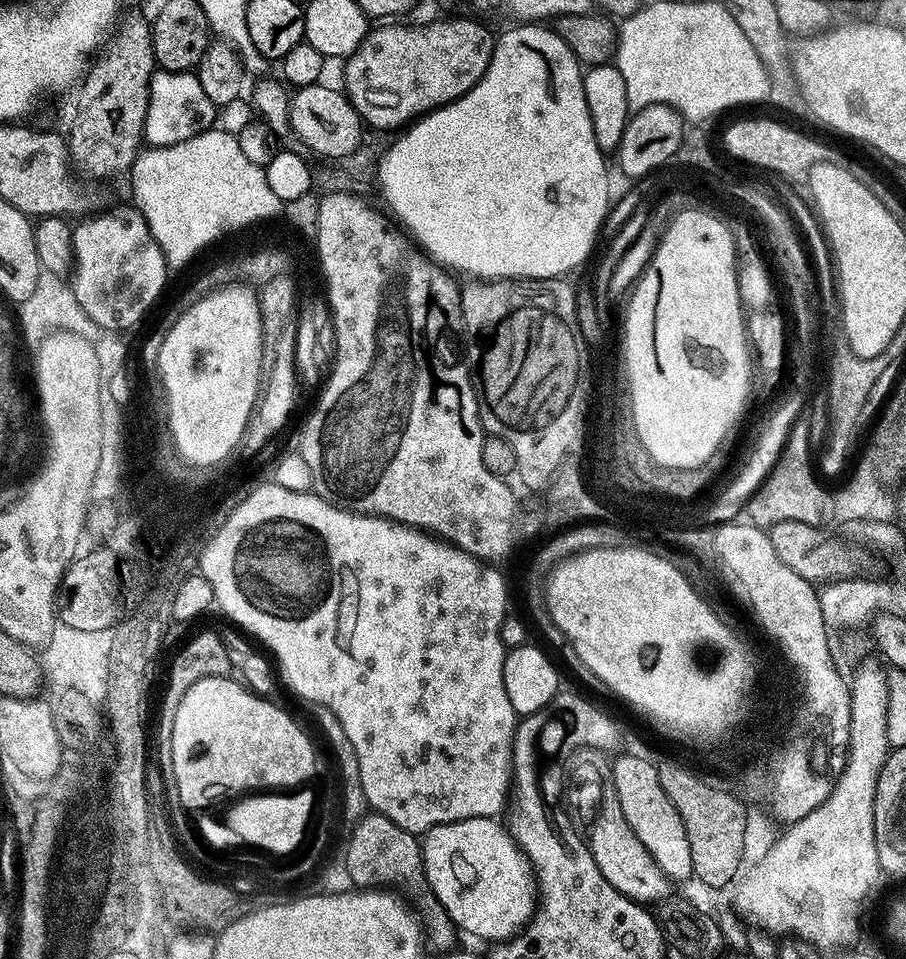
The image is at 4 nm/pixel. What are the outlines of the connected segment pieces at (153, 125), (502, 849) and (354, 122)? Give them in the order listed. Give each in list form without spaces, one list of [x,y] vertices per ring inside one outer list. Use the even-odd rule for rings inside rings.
[[[156,70],[149,82],[149,108],[143,139],[151,147],[174,146],[206,132],[218,120],[218,108],[212,104],[209,95],[202,90],[202,84],[192,72],[165,72]]]
[[[466,818],[434,826],[423,833],[422,855],[424,879],[428,881],[428,887],[436,895],[438,903],[446,910],[449,921],[480,940],[492,940],[491,942],[511,940],[531,920],[533,912],[538,907],[532,865],[499,819]]]
[[[311,84],[297,89],[290,98],[289,122],[291,133],[296,134],[313,155],[321,159],[346,160],[360,146],[364,123],[353,110],[347,95],[326,84]]]

